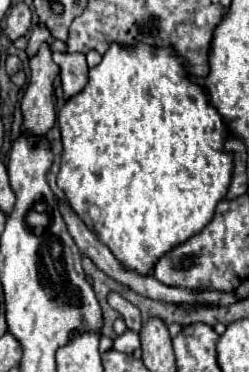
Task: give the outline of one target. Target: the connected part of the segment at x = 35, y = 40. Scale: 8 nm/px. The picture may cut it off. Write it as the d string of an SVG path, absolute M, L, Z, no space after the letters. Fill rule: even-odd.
M35 27L35 29L33 29L33 33L31 33L31 37L29 37L27 55L29 55L29 57L37 55L37 49L39 49L39 47L41 47L41 43L45 43L49 37L51 37L51 35L49 35L49 31L47 31L45 27Z

